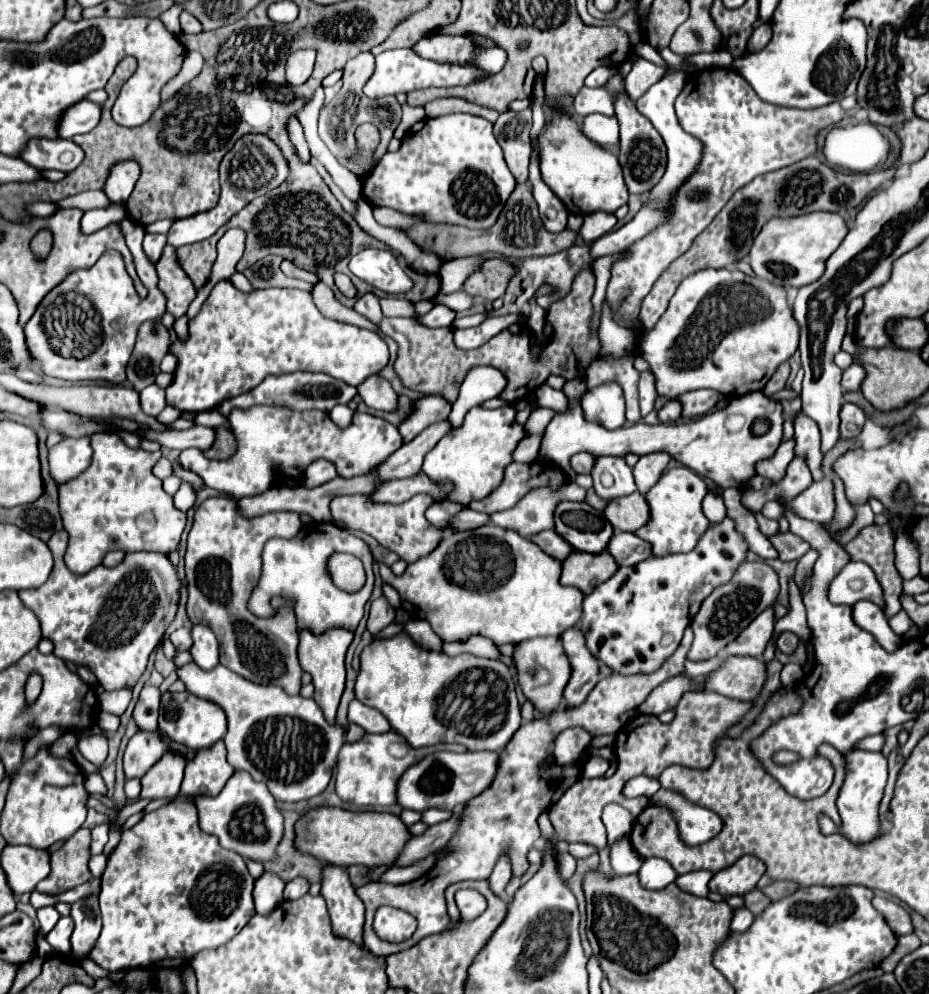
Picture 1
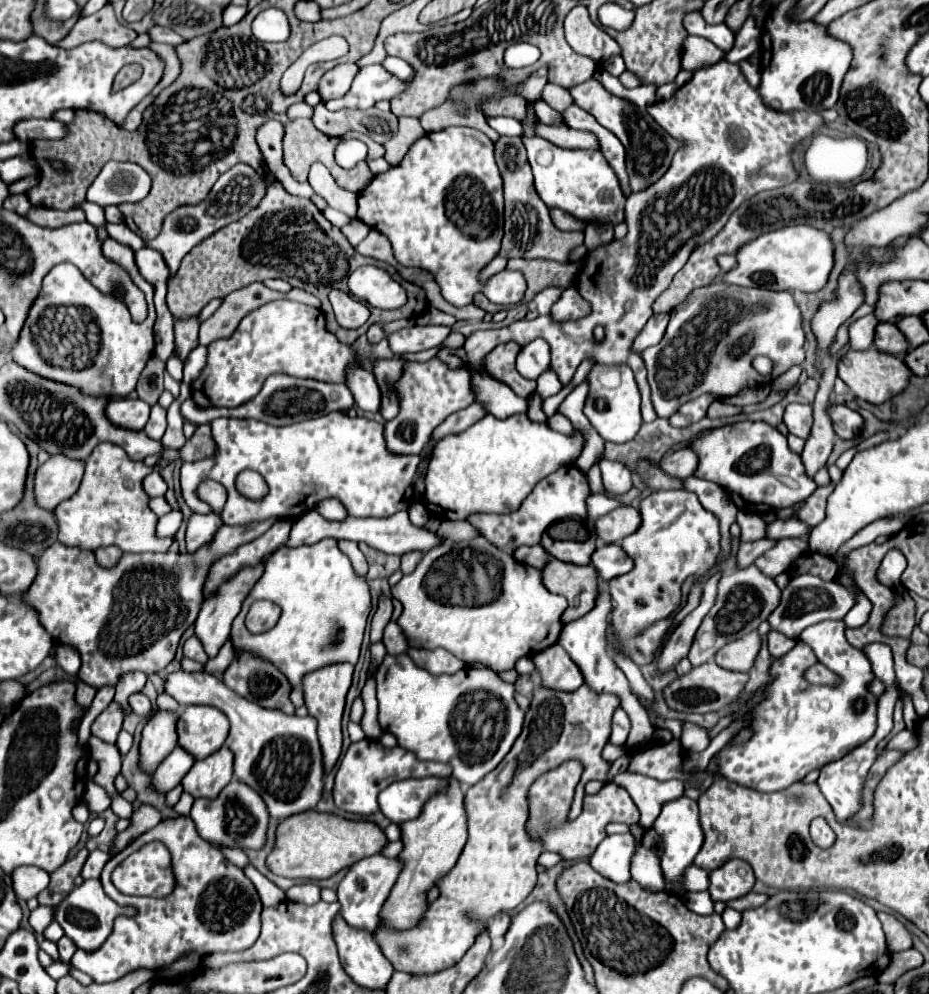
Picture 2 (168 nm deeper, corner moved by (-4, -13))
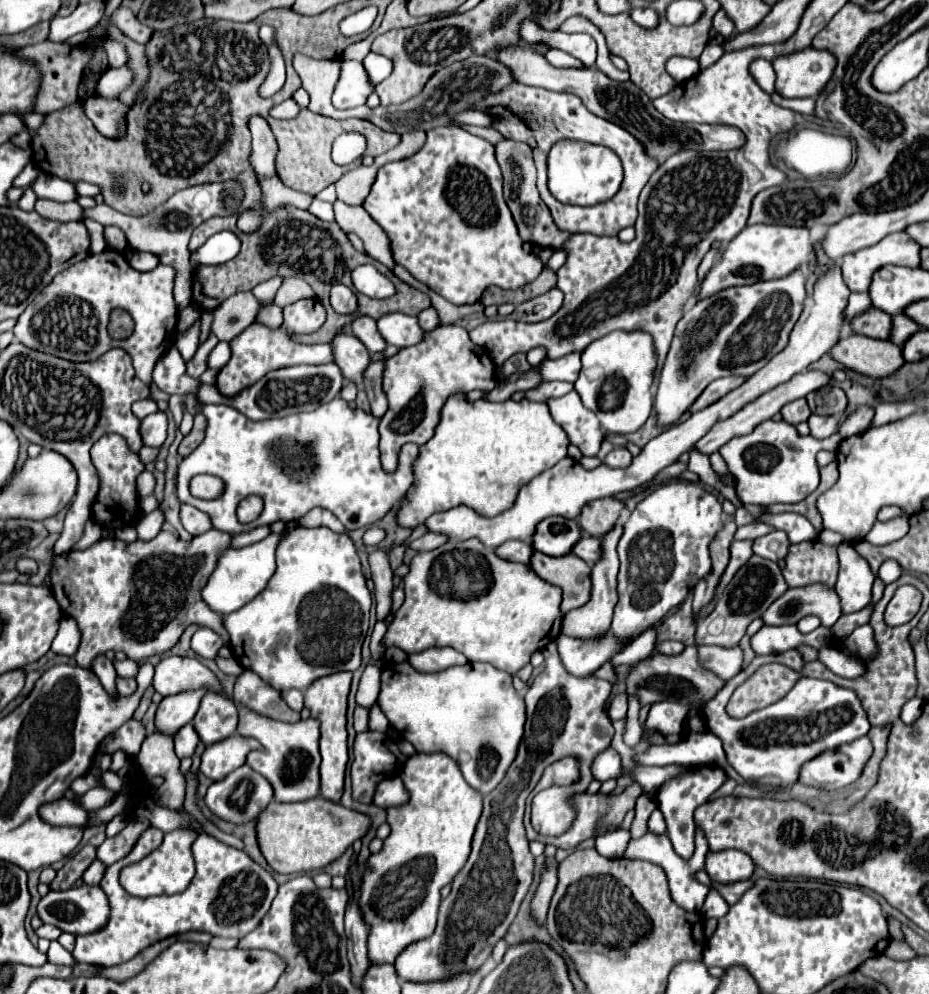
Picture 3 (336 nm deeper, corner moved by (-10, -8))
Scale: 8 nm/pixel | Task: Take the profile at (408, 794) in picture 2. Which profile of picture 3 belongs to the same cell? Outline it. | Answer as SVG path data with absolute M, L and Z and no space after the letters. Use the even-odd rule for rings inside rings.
M399 776L381 780L375 788L375 794L373 794L373 804L381 806L381 808L389 808L389 806L401 804L405 800L407 800L407 792L405 792Z

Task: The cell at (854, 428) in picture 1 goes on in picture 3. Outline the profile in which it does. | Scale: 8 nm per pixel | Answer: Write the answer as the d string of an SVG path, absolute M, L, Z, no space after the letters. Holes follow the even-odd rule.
M827 386L819 388L815 392L807 394L807 404L813 414L837 414L847 408L847 396L839 386Z

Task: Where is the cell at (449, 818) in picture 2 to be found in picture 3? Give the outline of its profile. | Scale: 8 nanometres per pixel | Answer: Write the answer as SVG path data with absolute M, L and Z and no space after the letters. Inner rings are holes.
M443 752L413 754L405 760L403 768L399 768L399 778L403 780L409 798L399 806L387 808L387 824L391 826L391 834L383 840L383 848L367 858L367 870L363 874L359 894L359 910L363 922L369 924L367 956L371 964L395 964L395 958L409 944L431 936L441 902L439 892L465 866L471 852L471 838L483 810L483 798L479 798L479 794L475 794L475 790L465 782L457 762Z

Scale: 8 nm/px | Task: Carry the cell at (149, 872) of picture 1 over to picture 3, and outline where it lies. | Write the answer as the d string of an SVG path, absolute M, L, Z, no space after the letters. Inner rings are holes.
M149 828L141 834L133 850L125 858L107 866L99 886L109 900L111 916L101 930L75 936L73 958L77 962L115 966L131 960L131 956L139 954L143 948L173 934L203 930L211 932L213 936L243 938L245 934L249 934L253 928L259 926L277 894L277 882L267 870L255 864L243 850L227 846L209 834L201 834L193 844L197 872L185 892L155 898L129 896L119 884L119 870L125 868L127 862L137 862L147 854L151 854L159 846L159 842L161 842L159 830Z

